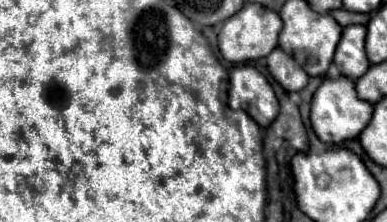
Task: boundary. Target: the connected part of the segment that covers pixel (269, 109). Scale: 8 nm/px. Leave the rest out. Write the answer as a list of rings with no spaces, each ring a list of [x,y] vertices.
[[[253,65],[231,69],[229,107],[247,111],[261,127],[267,127],[279,113],[279,101],[269,81]]]

